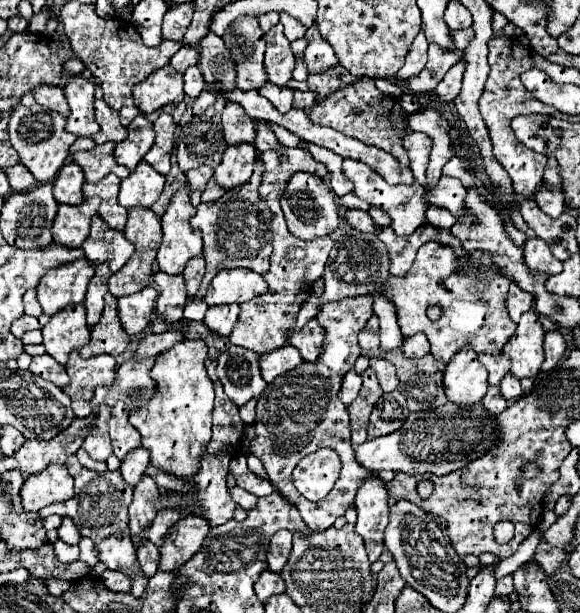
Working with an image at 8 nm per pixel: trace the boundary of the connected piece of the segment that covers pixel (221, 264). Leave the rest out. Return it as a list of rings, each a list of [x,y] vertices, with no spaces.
[[[257,156],[255,172],[251,174],[249,182],[243,186],[237,186],[233,190],[227,190],[217,202],[205,204],[201,202],[197,206],[197,214],[191,218],[191,226],[199,228],[203,232],[203,258],[207,264],[207,272],[201,280],[199,292],[189,298],[203,300],[209,282],[219,270],[231,270],[231,268],[247,268],[257,274],[265,274],[269,270],[269,256],[271,256],[271,238],[269,238],[269,222],[271,222],[271,210],[261,202],[259,198],[259,184],[261,184],[261,158]]]

